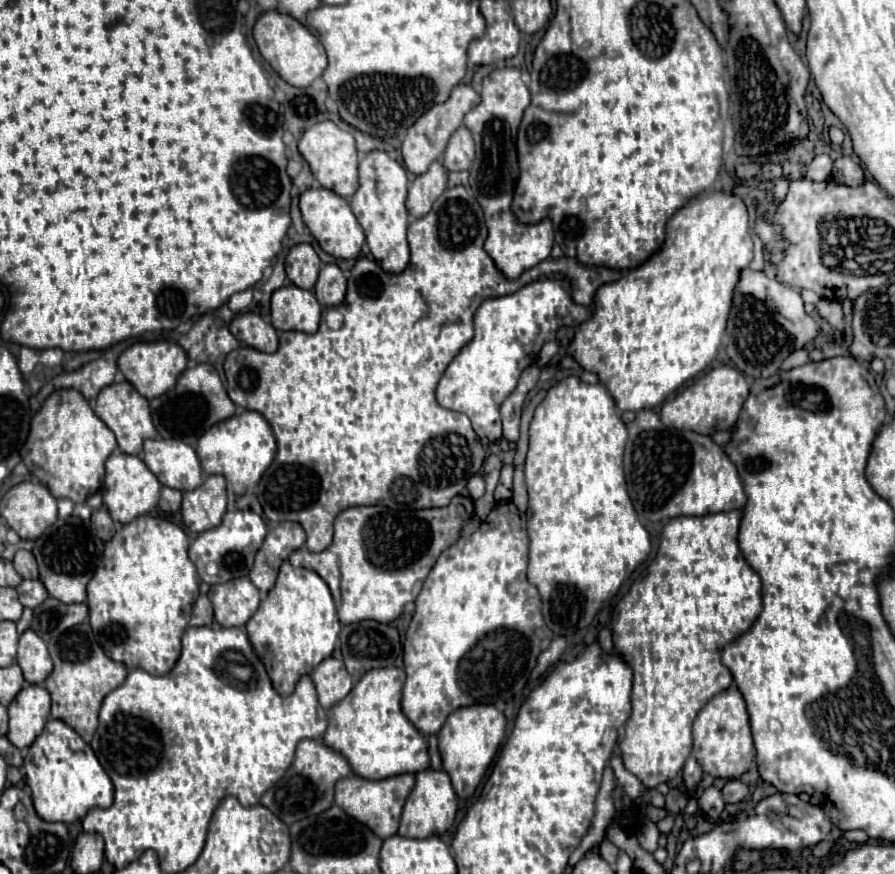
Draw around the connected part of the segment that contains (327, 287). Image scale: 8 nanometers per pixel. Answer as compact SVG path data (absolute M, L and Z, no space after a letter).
M328 263L320 269L314 295L322 307L336 307L344 301L346 295L346 279L336 263Z

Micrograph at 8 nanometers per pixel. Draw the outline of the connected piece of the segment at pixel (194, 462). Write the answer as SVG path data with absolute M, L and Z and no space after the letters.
M178 439L144 441L144 463L170 489L190 491L202 485L202 467L196 451Z

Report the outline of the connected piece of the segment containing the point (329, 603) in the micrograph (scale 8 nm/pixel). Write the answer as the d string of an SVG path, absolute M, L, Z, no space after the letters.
M282 563L276 585L270 589L266 601L246 623L248 639L264 663L274 689L288 697L298 679L308 675L322 659L330 657L340 633L340 621L328 585L314 571Z

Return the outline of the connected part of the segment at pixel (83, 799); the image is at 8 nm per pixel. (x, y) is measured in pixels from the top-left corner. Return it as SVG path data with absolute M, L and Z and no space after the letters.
M48 719L42 735L38 735L28 747L24 771L26 783L32 791L34 809L44 821L74 823L92 807L110 807L114 801L112 781L98 763L94 751L72 727L60 719Z

